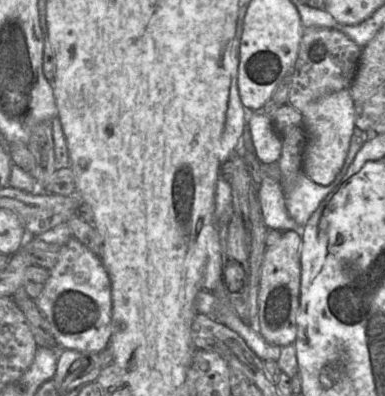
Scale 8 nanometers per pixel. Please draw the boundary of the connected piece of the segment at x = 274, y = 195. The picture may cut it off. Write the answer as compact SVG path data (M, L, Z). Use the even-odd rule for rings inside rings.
M277 162L264 164L263 168L264 177L258 187L258 197L265 225L279 231L296 231L301 236L304 227L290 217L285 206Z

